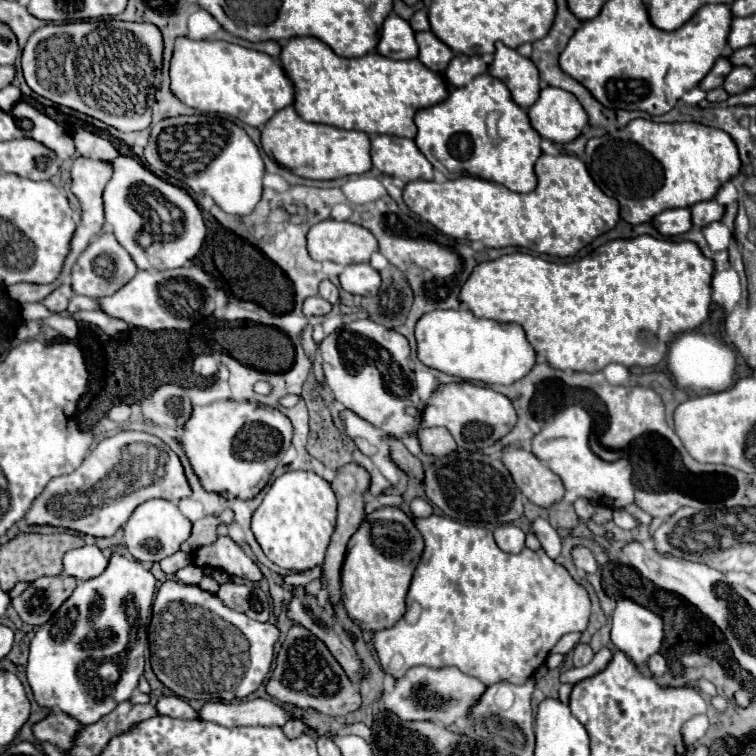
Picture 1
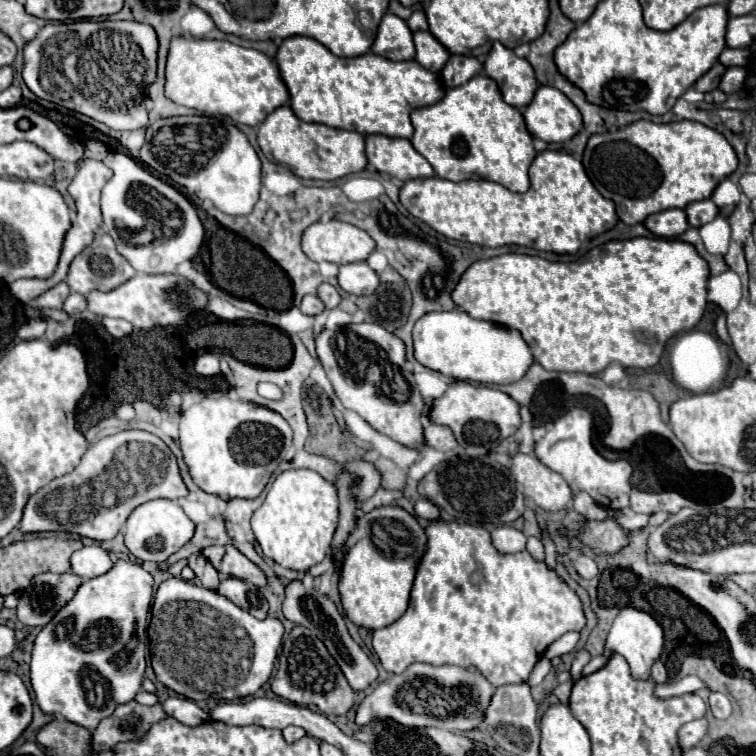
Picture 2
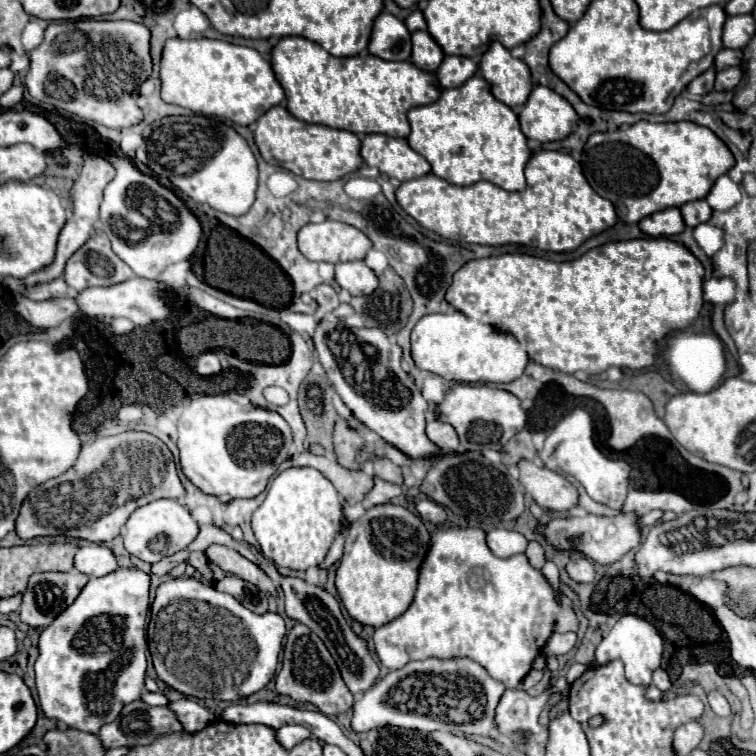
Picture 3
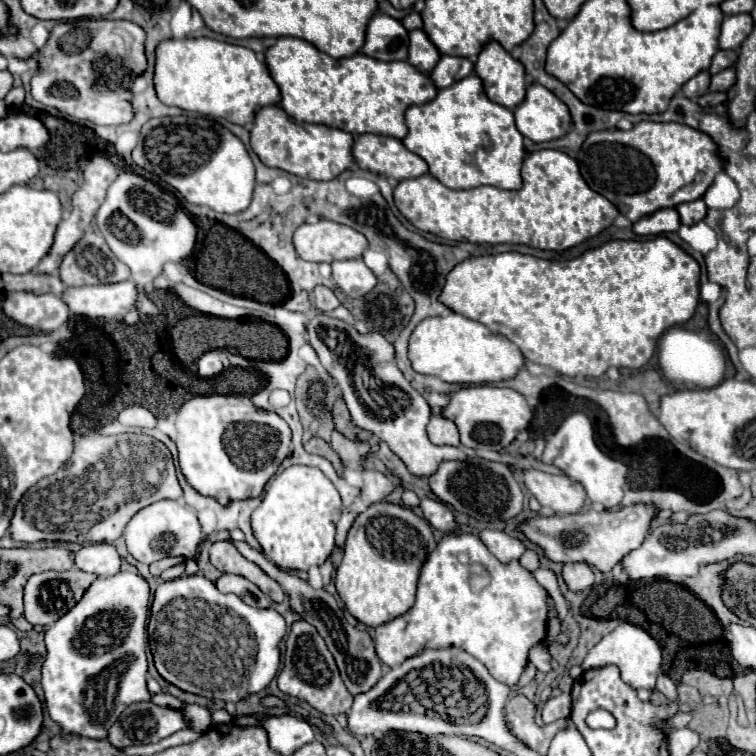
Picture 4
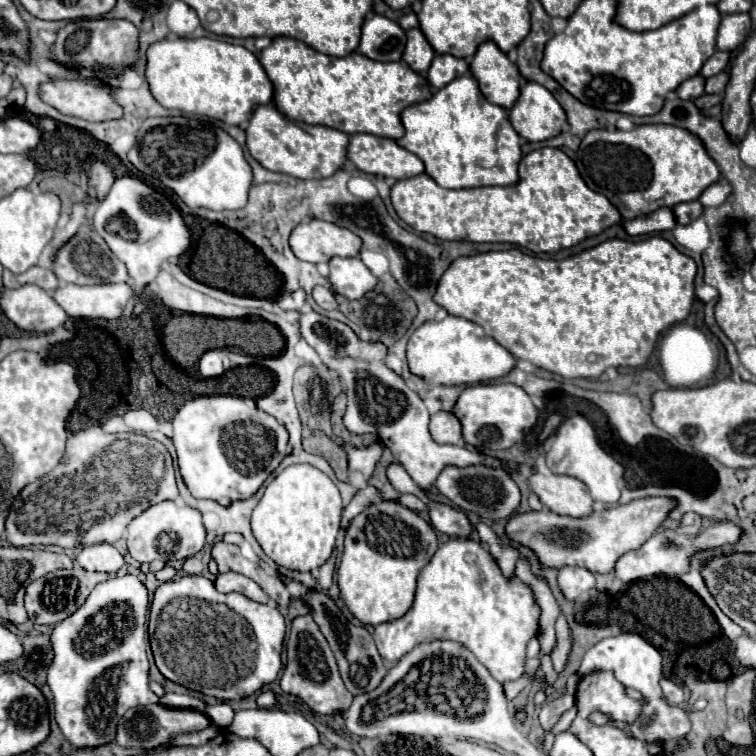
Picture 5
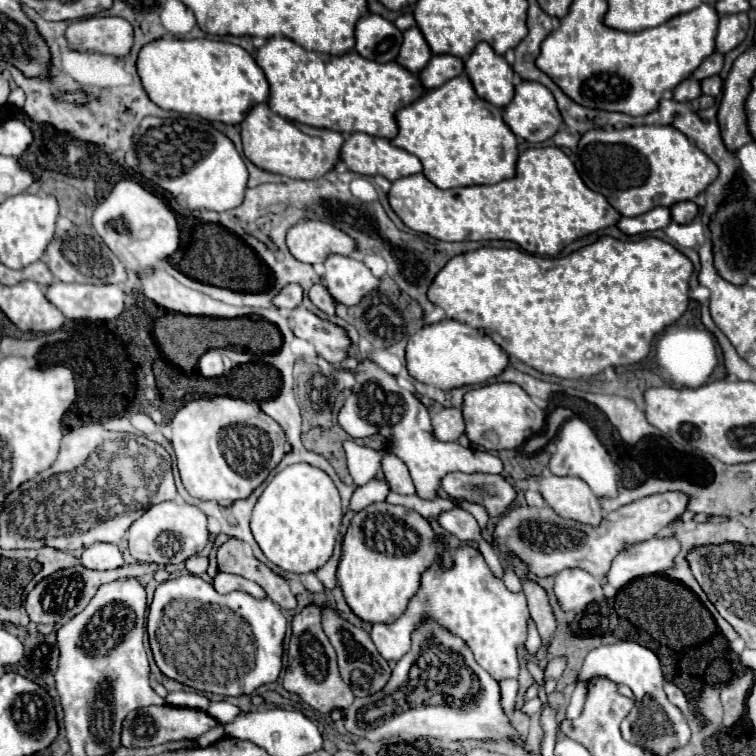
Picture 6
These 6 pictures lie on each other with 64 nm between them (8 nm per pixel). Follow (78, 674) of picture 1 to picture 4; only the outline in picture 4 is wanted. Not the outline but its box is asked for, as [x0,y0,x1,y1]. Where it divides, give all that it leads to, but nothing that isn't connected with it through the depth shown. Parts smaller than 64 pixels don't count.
[40,570,150,738]

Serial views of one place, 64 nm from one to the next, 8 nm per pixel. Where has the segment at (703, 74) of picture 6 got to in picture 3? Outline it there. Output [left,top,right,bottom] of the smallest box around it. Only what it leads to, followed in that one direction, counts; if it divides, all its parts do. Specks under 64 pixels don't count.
[716,48,742,70]

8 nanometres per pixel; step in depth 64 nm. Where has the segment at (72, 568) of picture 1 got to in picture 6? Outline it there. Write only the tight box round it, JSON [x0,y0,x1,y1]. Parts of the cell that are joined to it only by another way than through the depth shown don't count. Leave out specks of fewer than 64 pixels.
[82,544,124,570]

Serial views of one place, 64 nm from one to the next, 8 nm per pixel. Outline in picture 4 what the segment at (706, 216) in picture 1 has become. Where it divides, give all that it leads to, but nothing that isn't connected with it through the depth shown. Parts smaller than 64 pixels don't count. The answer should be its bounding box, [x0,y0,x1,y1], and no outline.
[676,200,708,226]

